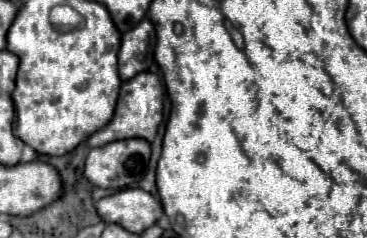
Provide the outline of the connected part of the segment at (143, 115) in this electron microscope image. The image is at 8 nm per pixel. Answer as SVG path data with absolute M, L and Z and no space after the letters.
M139 72L137 76L133 76L131 80L121 84L121 92L119 92L119 100L117 100L113 118L109 120L107 126L93 132L87 138L87 142L89 142L89 146L105 146L109 142L125 140L125 138L145 138L151 142L157 134L161 120L163 120L163 84L155 74Z

